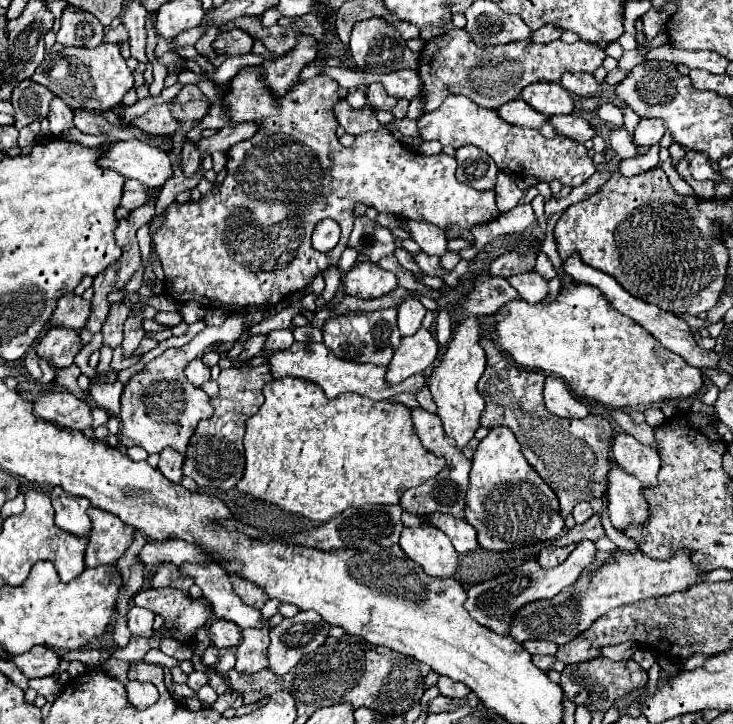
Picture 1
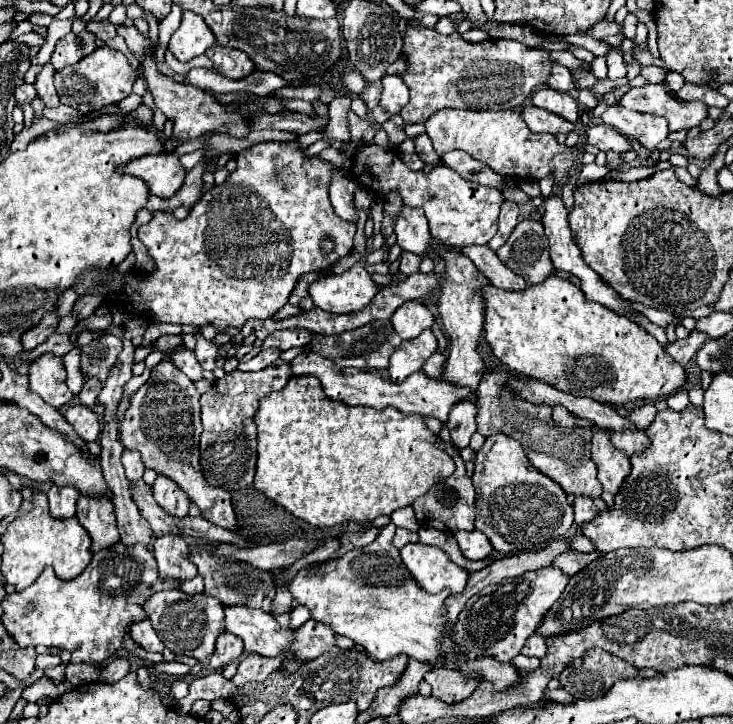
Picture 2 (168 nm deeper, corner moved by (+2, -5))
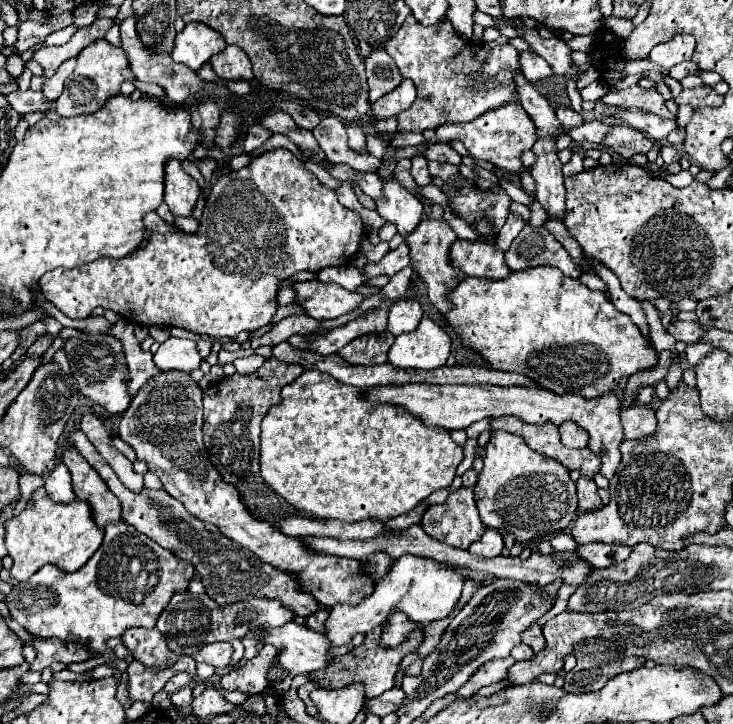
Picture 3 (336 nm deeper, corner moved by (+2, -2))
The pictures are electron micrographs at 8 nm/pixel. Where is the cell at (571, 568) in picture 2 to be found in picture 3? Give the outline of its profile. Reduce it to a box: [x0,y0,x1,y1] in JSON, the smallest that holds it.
[575,544,631,568]

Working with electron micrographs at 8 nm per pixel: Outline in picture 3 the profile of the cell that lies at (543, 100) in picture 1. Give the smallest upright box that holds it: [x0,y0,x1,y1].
[555,104,585,128]

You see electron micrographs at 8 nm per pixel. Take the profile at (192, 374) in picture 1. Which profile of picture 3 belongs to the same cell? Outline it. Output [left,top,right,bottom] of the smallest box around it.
[153,336,201,372]

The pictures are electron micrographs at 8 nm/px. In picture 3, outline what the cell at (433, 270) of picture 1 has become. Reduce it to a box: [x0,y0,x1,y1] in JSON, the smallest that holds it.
[357,242,411,278]

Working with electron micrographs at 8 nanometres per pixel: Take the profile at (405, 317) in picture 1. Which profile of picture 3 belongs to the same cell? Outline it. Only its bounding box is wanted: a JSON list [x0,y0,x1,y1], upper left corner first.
[387,298,423,336]

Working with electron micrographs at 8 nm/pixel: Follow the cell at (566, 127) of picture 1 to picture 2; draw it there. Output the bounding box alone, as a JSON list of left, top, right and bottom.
[587,123,633,153]

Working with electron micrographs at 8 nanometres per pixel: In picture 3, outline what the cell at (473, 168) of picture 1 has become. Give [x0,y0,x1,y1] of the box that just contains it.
[423,144,461,166]

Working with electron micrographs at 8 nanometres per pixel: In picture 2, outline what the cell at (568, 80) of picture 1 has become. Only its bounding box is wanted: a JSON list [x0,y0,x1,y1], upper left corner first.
[545,63,575,93]

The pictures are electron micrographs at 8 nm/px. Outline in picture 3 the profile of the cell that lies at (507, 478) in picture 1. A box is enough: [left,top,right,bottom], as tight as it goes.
[473,430,577,544]

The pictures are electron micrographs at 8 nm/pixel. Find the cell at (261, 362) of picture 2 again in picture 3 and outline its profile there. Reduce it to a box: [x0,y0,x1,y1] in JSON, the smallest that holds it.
[235,354,265,374]

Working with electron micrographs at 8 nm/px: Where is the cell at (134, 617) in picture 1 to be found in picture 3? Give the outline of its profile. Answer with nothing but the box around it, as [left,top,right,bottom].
[121,628,177,668]

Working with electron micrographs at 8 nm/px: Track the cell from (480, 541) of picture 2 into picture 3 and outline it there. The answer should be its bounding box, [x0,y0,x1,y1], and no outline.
[469,530,503,558]

